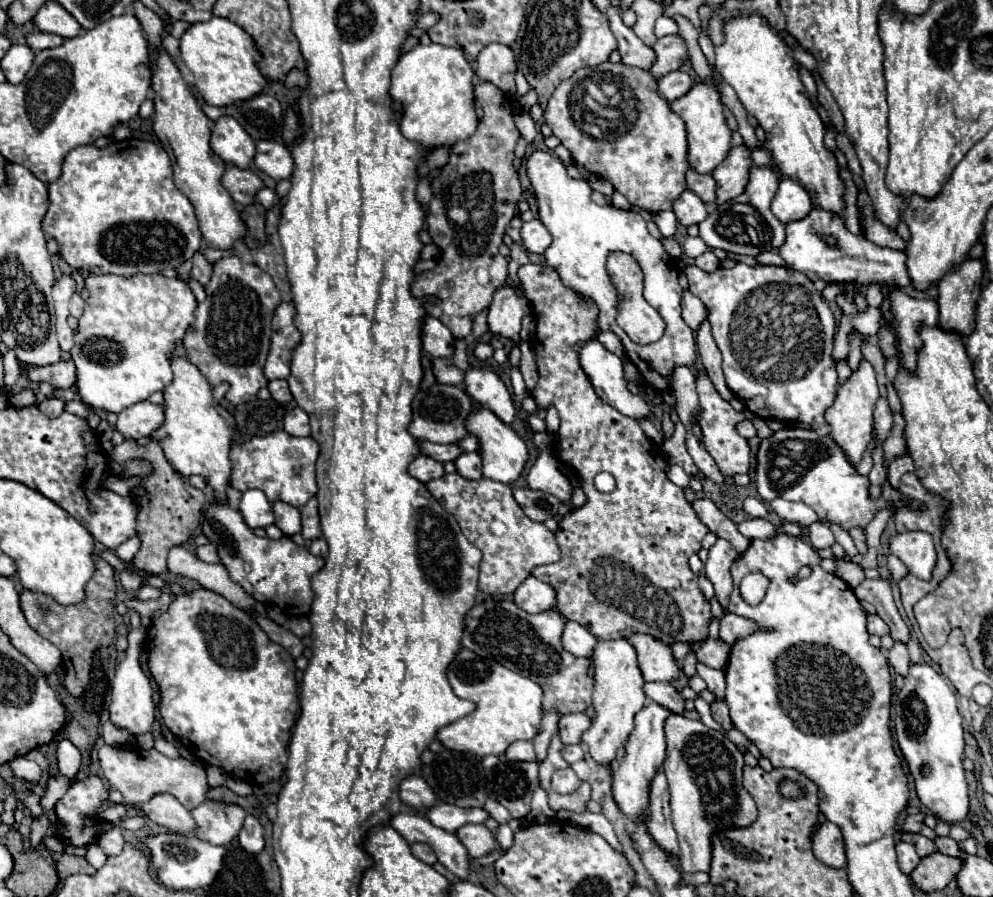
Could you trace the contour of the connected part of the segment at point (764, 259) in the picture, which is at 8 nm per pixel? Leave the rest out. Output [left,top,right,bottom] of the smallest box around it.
[756,252,788,268]

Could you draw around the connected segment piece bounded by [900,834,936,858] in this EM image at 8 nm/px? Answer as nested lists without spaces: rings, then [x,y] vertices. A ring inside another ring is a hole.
[[[902,834],[900,840],[908,840],[908,842],[912,842],[912,844],[916,846],[916,852],[918,852],[920,858],[930,856],[930,854],[936,852],[936,844],[934,844],[932,840],[928,840],[928,838],[924,838],[922,834]]]

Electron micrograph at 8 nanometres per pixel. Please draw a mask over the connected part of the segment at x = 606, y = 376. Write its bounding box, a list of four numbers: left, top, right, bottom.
[580,340,652,420]

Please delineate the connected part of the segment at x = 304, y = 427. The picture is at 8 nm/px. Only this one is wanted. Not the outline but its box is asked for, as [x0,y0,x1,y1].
[284,408,310,436]

